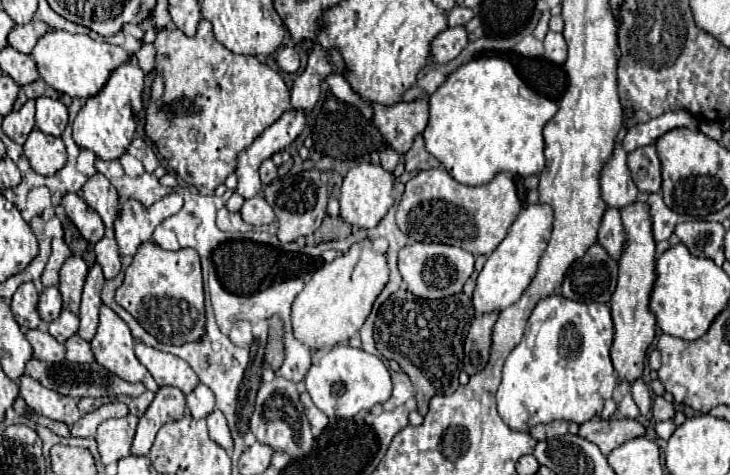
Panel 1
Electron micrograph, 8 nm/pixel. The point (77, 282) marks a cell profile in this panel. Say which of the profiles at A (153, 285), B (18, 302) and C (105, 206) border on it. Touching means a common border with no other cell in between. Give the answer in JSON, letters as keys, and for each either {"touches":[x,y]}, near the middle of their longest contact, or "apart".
{"A":"apart","B":"apart","C":"apart"}

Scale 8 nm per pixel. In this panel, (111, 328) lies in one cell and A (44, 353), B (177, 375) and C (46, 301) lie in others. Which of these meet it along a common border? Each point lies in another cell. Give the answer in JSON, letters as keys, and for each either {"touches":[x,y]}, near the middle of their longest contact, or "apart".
{"A":"apart","B":{"touches":[144,365]},"C":"apart"}

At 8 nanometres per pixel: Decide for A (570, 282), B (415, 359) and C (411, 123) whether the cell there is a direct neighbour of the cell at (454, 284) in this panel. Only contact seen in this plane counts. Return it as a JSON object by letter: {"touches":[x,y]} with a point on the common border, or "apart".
{"A":"apart","B":{"touches":[429,298]},"C":"apart"}

